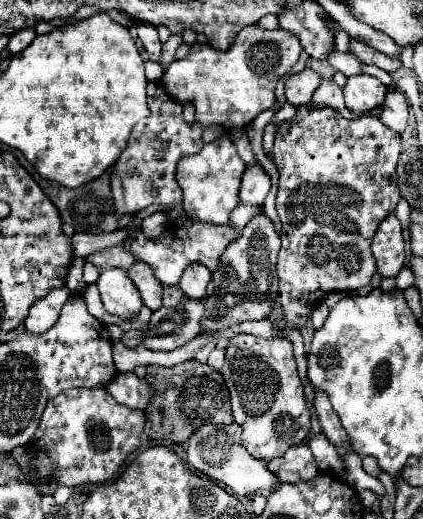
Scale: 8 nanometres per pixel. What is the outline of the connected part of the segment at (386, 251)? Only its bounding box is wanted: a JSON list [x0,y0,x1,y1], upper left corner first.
[371,213,405,277]

